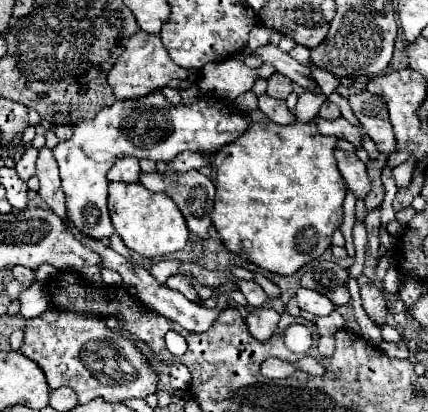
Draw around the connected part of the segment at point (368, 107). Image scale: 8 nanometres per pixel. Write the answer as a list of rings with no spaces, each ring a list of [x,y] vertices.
[[[364,90],[358,94],[352,94],[350,98],[352,110],[366,130],[366,134],[374,140],[378,150],[384,156],[390,156],[396,152],[396,138],[394,138],[394,128],[390,126],[390,116],[386,110],[386,104],[382,102],[380,96]]]

